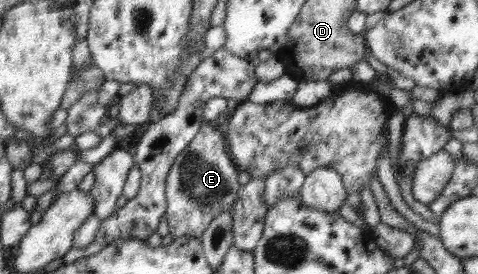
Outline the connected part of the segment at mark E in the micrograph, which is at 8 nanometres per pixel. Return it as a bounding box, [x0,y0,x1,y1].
[165,123,240,238]

